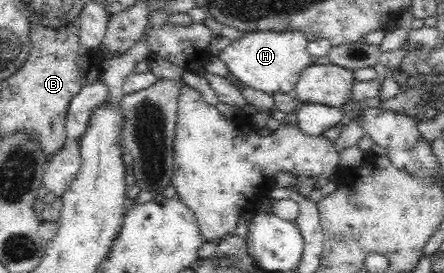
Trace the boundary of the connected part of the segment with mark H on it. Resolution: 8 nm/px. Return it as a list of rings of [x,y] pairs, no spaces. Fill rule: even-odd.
[[[298,31],[246,32],[243,38],[232,41],[219,54],[230,74],[244,86],[268,96],[290,94],[295,90],[300,74],[312,66],[313,58],[306,51],[309,39]]]

